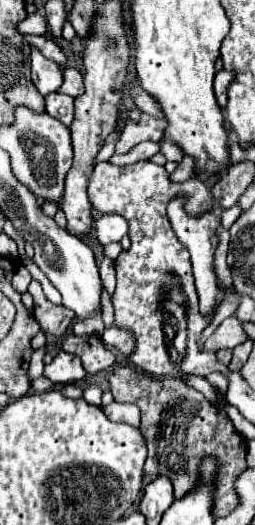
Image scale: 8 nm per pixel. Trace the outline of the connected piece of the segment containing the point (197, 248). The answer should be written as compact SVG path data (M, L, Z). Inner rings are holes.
M176 198L170 202L168 206L168 218L172 222L172 228L178 236L178 240L184 244L186 250L190 250L192 256L192 268L194 268L194 278L196 278L196 290L200 296L200 310L202 314L208 314L214 310L214 300L218 294L218 286L216 286L216 274L214 274L214 250L218 246L218 236L216 236L216 228L220 226L220 216L212 214L204 214L200 218L188 216L184 212L184 198Z

